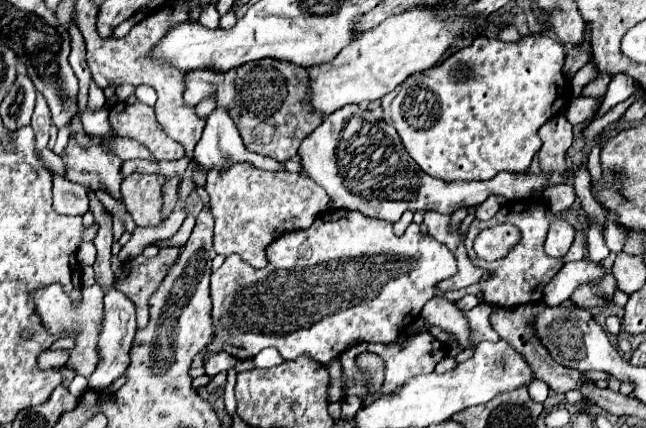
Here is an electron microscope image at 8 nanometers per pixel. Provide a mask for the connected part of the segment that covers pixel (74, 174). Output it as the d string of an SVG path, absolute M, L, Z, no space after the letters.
M70 137L66 155L62 157L68 171L66 179L80 183L84 187L102 189L114 199L122 201L120 183L122 183L122 159L112 151L102 147L104 137L90 137L88 147L78 145L76 139Z

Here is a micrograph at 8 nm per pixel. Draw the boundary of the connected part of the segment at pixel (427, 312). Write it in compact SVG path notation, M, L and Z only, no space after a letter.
M442 295L432 297L432 299L424 305L422 317L426 319L426 323L438 325L438 327L442 327L444 331L452 333L462 347L470 347L470 343L468 343L470 331L468 331L468 321L466 321L466 317L456 309L454 303L446 301Z

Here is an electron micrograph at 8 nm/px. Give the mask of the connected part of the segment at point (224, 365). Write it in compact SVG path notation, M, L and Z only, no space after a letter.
M216 353L216 355L212 355L212 357L204 363L204 369L206 369L206 375L214 377L214 375L218 375L220 371L232 369L234 365L236 365L236 359L232 359L232 355L228 355L228 353Z

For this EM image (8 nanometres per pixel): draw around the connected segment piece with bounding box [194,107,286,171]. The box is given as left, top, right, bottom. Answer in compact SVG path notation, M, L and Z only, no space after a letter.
M216 107L210 113L204 135L194 149L194 157L206 169L226 169L230 167L230 163L238 163L238 161L250 161L252 165L270 171L286 169L284 163L250 153L244 147L238 129L226 107Z

